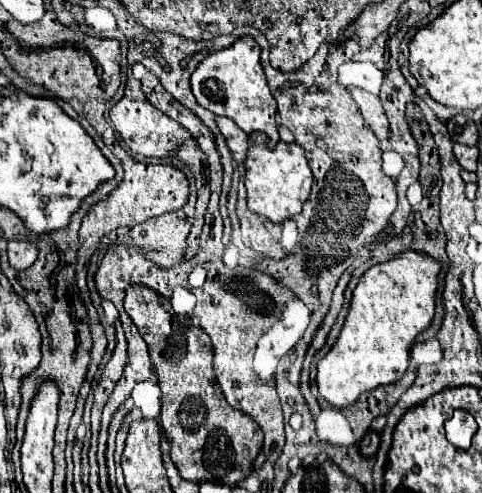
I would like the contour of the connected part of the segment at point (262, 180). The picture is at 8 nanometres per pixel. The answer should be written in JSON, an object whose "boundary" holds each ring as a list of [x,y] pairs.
{"boundary":[[[261,133],[249,135],[249,149],[245,159],[245,187],[247,187],[247,207],[267,217],[273,223],[281,223],[297,215],[309,197],[313,183],[311,169],[307,165],[305,153],[297,143],[277,143],[275,149],[267,149]]]}

